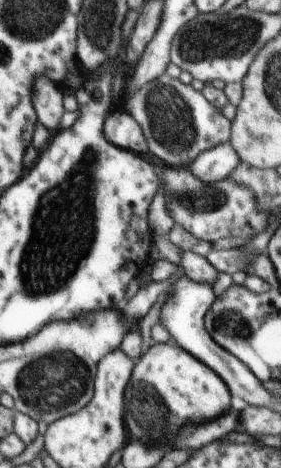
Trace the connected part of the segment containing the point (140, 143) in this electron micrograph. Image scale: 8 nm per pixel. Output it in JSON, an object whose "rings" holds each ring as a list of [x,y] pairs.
{"rings":[[[112,110],[104,121],[105,137],[121,149],[133,153],[145,153],[150,151],[141,125],[135,118],[125,112]]]}

